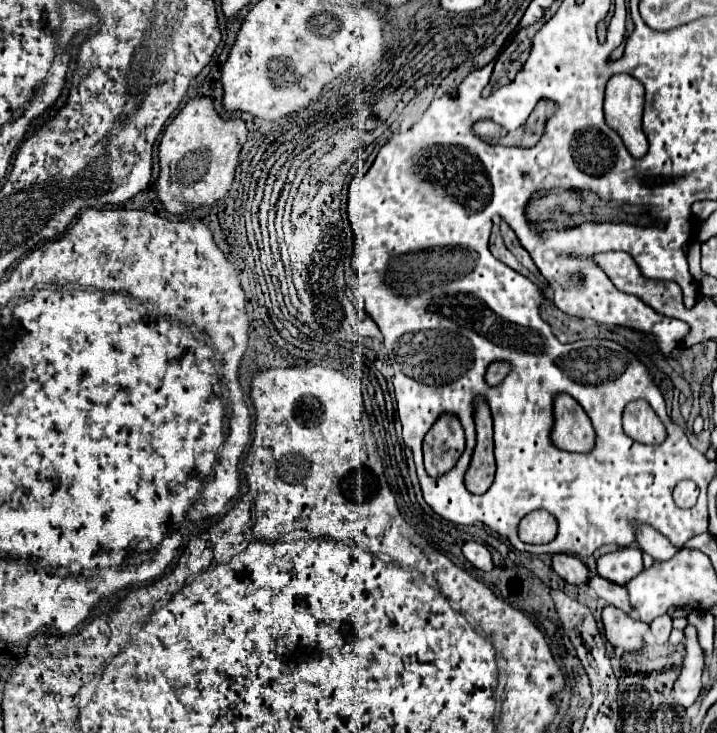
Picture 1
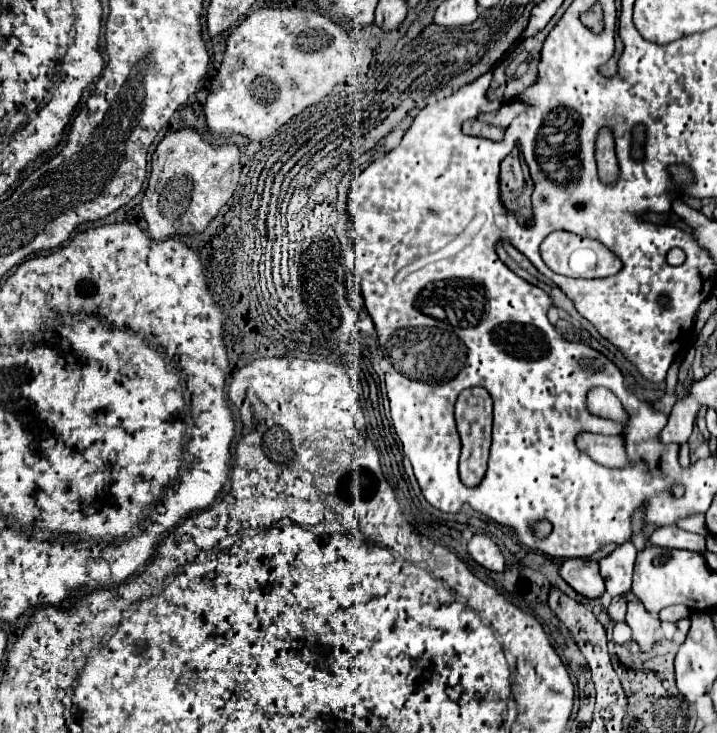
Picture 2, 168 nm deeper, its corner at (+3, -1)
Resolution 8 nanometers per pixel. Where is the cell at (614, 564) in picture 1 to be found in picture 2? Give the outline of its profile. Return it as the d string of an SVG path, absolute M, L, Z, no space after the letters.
M632 541L618 545L610 555L598 561L600 575L606 581L606 591L610 595L624 595L632 585L632 569L636 561L636 547Z

